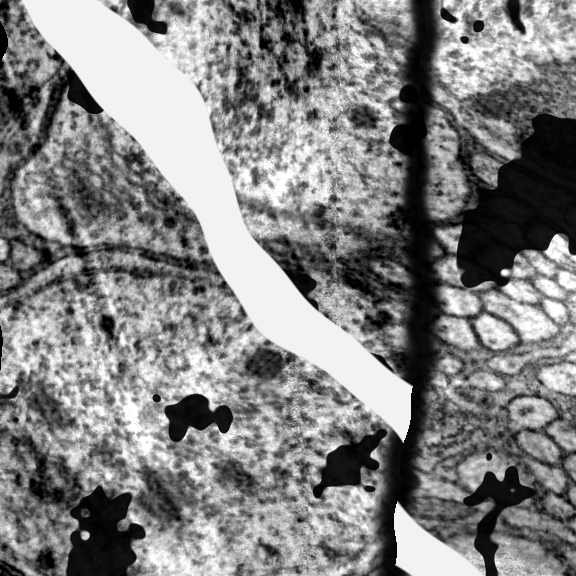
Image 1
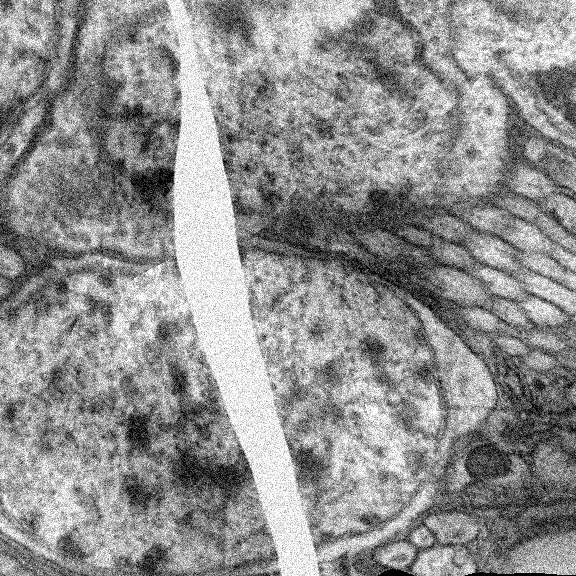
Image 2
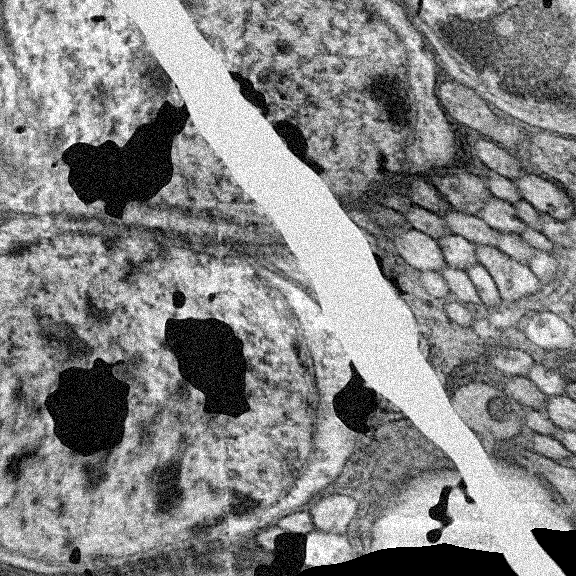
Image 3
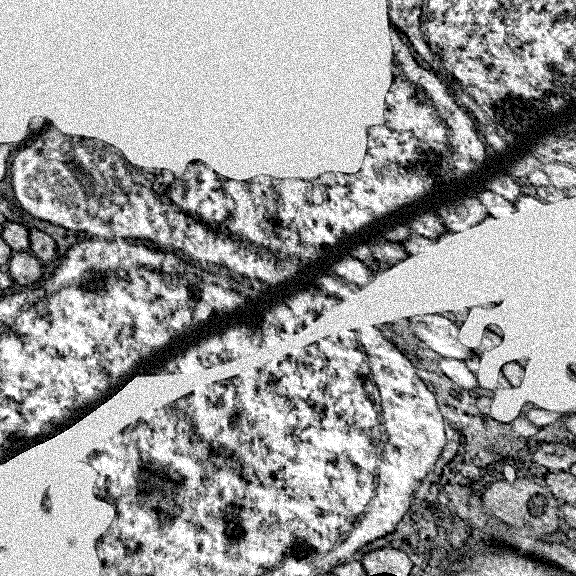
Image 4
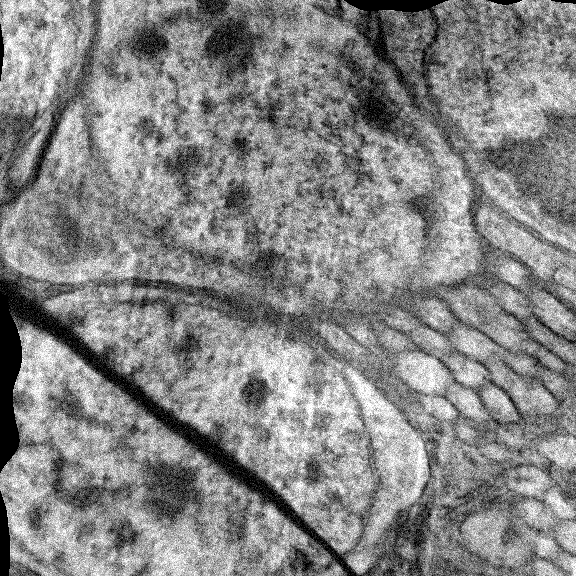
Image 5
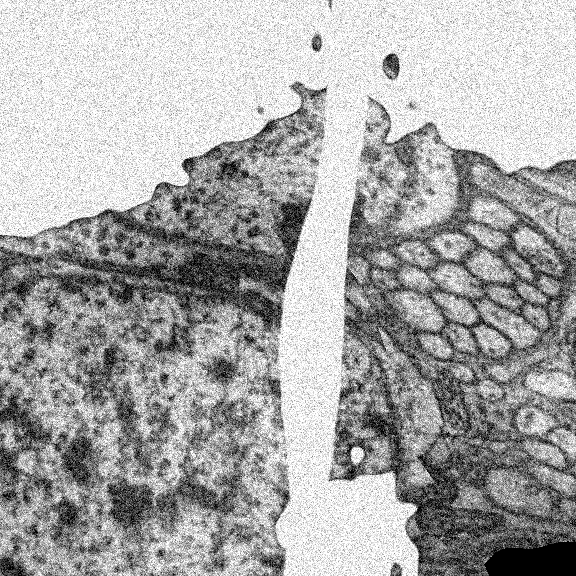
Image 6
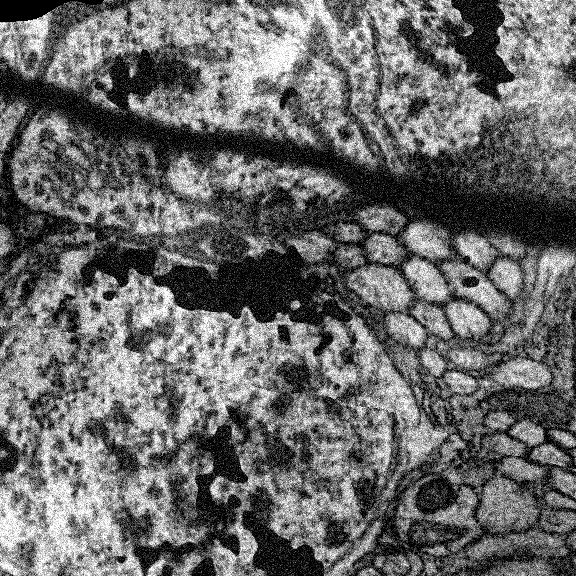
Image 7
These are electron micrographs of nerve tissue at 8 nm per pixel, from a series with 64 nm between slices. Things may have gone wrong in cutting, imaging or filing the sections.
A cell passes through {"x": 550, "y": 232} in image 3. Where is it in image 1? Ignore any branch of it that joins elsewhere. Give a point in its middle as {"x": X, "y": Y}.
{"x": 572, "y": 282}

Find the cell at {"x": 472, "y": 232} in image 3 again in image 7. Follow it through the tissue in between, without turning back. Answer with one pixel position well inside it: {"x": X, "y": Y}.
{"x": 424, "y": 235}

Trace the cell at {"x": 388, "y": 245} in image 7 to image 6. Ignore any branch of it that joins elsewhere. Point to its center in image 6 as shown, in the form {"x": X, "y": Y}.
{"x": 418, "y": 280}

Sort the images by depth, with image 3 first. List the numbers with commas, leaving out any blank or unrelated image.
3, 4, 5, 1, 6, 2, 7

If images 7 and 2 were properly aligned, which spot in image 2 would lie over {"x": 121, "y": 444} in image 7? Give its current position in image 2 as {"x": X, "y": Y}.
{"x": 130, "y": 416}

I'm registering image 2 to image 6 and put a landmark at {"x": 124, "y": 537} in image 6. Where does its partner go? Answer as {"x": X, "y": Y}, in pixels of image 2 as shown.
{"x": 188, "y": 508}

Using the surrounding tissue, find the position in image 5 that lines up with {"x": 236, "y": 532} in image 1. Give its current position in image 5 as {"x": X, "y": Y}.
{"x": 233, "y": 532}

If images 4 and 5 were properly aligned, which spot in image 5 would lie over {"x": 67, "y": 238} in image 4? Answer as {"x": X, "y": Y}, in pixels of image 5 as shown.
{"x": 49, "y": 292}

